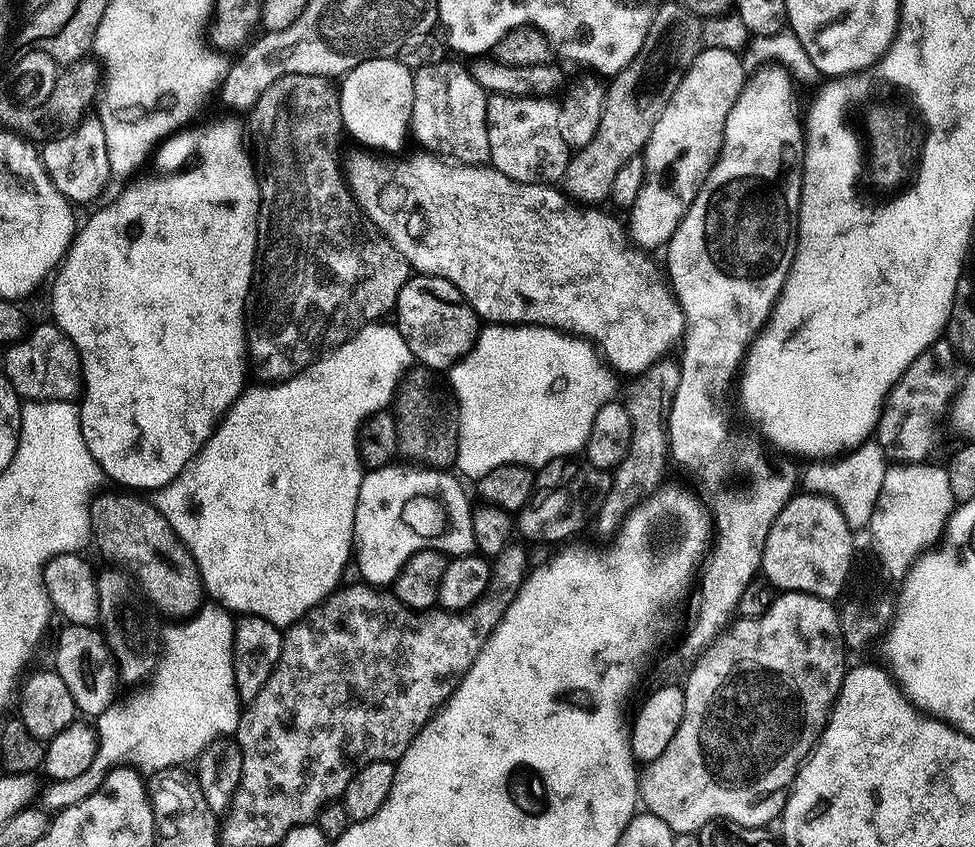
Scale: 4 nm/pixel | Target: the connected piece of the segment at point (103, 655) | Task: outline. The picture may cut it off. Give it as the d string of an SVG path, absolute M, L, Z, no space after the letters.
M68 624L56 640L56 664L54 671L66 682L70 698L74 698L77 713L88 715L88 718L101 716L117 699L116 684L118 673L108 645L103 635L95 627L87 624Z

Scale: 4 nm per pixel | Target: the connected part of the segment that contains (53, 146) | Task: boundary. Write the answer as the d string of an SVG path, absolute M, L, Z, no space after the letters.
M98 120L84 121L75 129L73 136L49 139L41 147L41 160L55 188L76 206L96 199L112 180L106 134Z

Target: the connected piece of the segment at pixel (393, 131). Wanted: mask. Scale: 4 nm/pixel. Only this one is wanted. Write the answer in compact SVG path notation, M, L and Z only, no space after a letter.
M387 56L374 58L354 66L339 81L340 113L347 135L353 136L360 144L373 148L376 152L396 152L407 140L410 140L412 126L412 111L414 110L414 72L413 69L402 66L399 58Z

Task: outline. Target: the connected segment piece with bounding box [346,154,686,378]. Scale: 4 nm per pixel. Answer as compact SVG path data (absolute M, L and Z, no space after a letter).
M420 154L417 160L408 162L405 164L404 168L387 168L384 164L376 164L374 161L370 160L366 156L360 156L357 160L352 160L349 164L346 164L346 179L351 187L352 196L355 197L358 204L360 204L365 215L369 220L374 222L374 226L384 235L387 240L392 243L394 250L398 250L398 254L402 254L402 258L406 258L409 269L415 270L417 273L426 276L437 276L438 278L446 278L446 282L450 282L453 286L458 289L462 295L466 298L466 302L473 308L480 317L481 321L487 322L488 324L538 324L541 328L554 328L558 332L566 332L570 336L578 336L589 342L591 342L598 349L599 355L602 357L604 363L608 366L613 373L621 374L620 372L625 372L629 378L639 377L641 374L647 372L648 368L652 364L658 364L669 355L668 351L672 347L675 349L677 345L681 343L682 337L686 331L684 326L684 315L680 309L680 303L677 302L675 294L672 293L669 281L666 279L665 273L651 260L649 253L643 248L637 248L635 244L632 243L625 225L620 224L611 216L608 212L603 212L603 207L600 206L585 206L571 198L569 198L559 187L553 186L551 184L519 184L517 180L511 180L506 178L506 174L502 174L496 168L491 166L473 166L471 164L457 164L455 162L447 162L445 159L437 158L432 154Z

